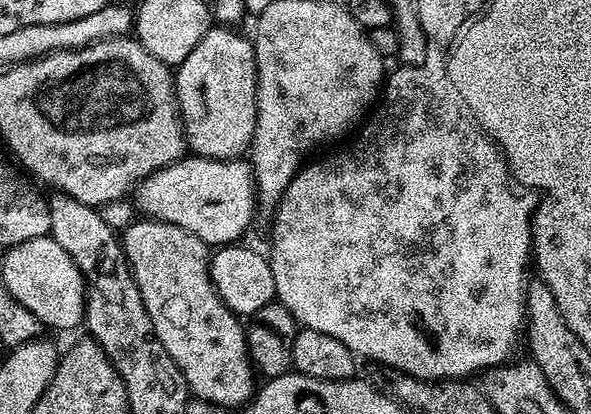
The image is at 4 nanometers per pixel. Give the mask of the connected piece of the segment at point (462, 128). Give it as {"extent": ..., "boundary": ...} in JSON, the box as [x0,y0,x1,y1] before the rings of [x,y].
{"extent":[269,54,539,382],"boundary":[[[432,54],[428,60],[417,60],[412,65],[401,64],[398,67],[394,74],[392,71],[384,79],[383,93],[367,121],[356,131],[357,139],[346,150],[330,158],[321,158],[310,166],[309,163],[302,165],[277,203],[277,215],[273,218],[273,254],[269,258],[271,272],[275,276],[276,301],[282,302],[304,329],[327,332],[327,336],[343,340],[343,344],[347,344],[358,359],[370,358],[373,364],[390,366],[404,374],[424,378],[426,382],[469,380],[474,377],[472,374],[480,375],[495,366],[504,366],[514,357],[517,341],[522,341],[527,285],[525,273],[531,270],[533,214],[537,211],[539,194],[532,186],[524,186],[516,178],[496,142],[476,121],[445,122],[448,118],[466,117],[467,114],[449,82],[445,60],[439,60],[437,55]]]}

